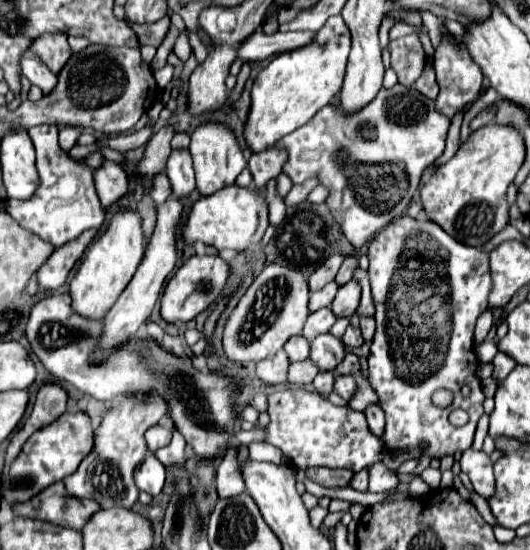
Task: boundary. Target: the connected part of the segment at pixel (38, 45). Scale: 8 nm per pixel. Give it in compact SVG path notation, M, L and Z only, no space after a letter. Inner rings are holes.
M42 34L30 46L54 74L58 74L58 70L62 70L62 66L72 56L66 38L66 34Z

